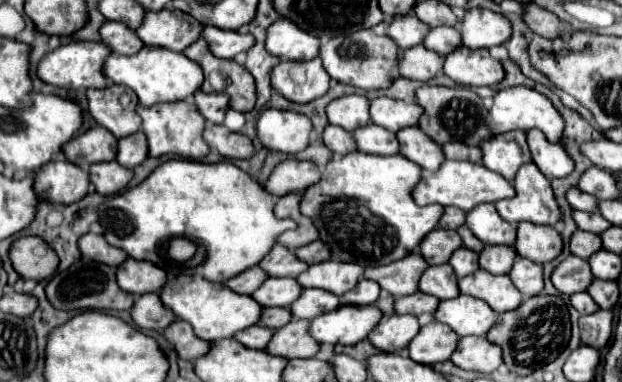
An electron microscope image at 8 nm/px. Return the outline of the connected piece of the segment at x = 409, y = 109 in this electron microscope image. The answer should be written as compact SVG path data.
M376 98L370 102L372 122L390 132L416 126L422 112L424 108L418 106L416 102L402 102L402 100L392 100L392 98Z

